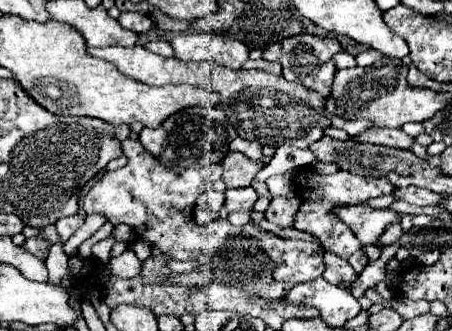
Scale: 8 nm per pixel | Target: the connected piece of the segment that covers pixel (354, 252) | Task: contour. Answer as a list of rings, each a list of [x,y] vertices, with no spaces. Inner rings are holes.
[[[302,169],[300,173],[296,173],[294,181],[296,181],[296,191],[302,193],[302,199],[304,199],[302,207],[296,213],[294,227],[314,235],[324,251],[330,251],[330,253],[342,257],[344,261],[348,261],[354,267],[356,273],[362,273],[362,269],[368,263],[368,259],[360,251],[362,245],[350,233],[350,229],[346,225],[342,225],[342,221],[336,221],[336,217],[330,215],[330,209],[334,209],[336,205],[354,205],[354,203],[360,203],[360,201],[366,201],[372,197],[380,197],[394,189],[390,185],[390,181],[386,181],[386,177],[358,177],[358,175],[346,173],[346,171],[338,171],[334,175],[316,175],[312,169]]]

